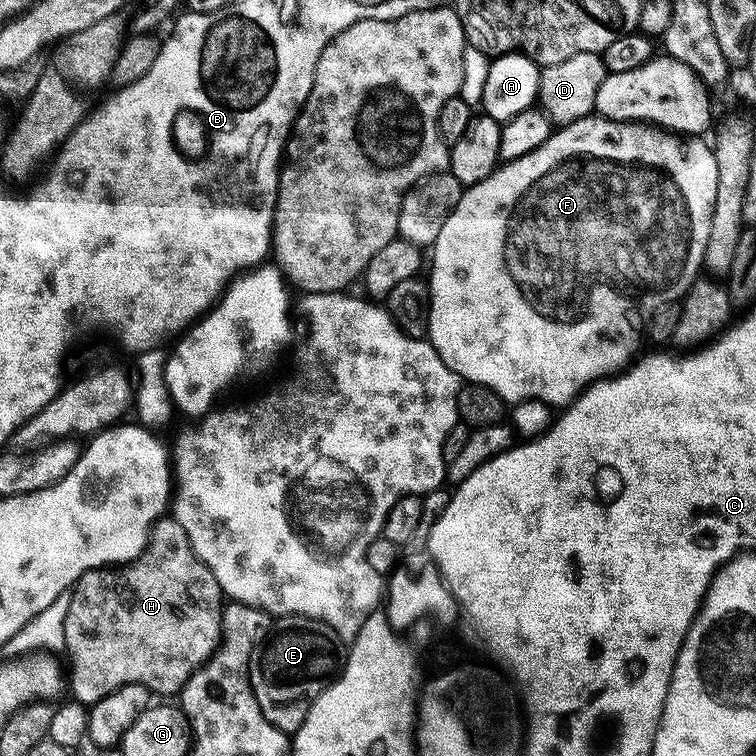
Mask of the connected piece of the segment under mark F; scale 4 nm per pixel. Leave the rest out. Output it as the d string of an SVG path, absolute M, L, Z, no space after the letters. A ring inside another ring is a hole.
M599 114L583 116L573 124L557 127L548 140L530 154L501 163L482 182L461 191L456 209L450 218L446 218L442 234L438 234L435 244L430 248L432 276L426 321L427 339L450 366L450 370L459 374L461 381L484 384L498 393L505 402L541 400L549 406L567 406L589 384L611 378L633 363L634 357L641 351L640 336L642 340L646 314L656 312L663 304L679 301L688 295L688 289L701 275L706 238L710 238L714 198L718 194L716 153L704 138L685 138L668 130L655 132L652 128L655 127L644 122L608 120Z

